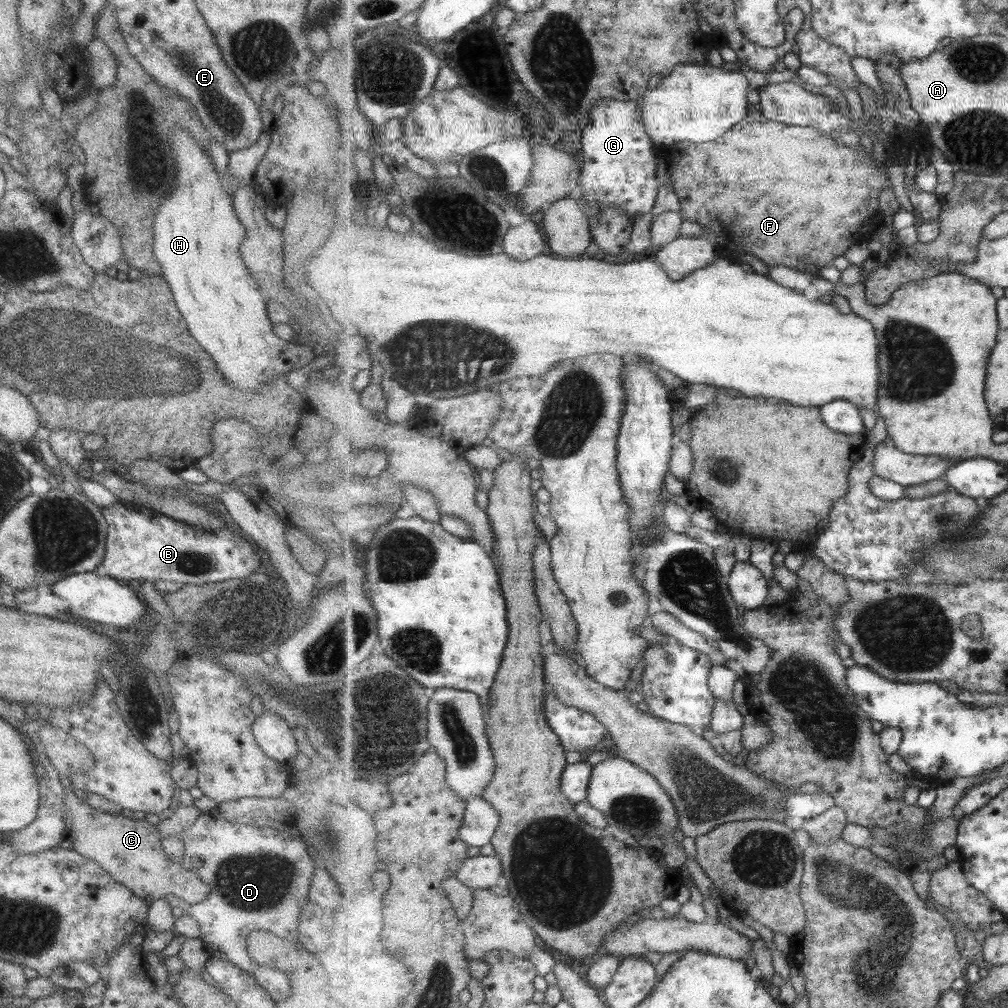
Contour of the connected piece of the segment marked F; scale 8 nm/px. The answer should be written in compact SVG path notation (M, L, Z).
M747 114L745 120L738 122L729 132L719 137L719 140L709 141L703 146L687 143L682 145L680 142L673 144L655 146L653 145L653 154L657 158L663 158L665 167L670 173L670 181L675 188L675 194L681 198L683 204L683 213L687 221L696 222L707 233L707 238L711 238L717 244L720 256L731 260L731 262L740 262L741 254L749 253L758 257L771 268L773 266L785 266L797 271L805 269L806 266L819 265L820 268L831 266L837 256L844 254L855 244L864 245L871 240L871 234L875 232L883 222L883 212L879 209L879 194L885 188L893 187L889 181L889 174L886 169L875 168L873 165L871 152L865 152L863 146L857 150L849 150L847 146L841 146L837 140L827 138L819 134L819 130L811 130L805 126L789 126L784 122L772 121L765 116L753 118Z

